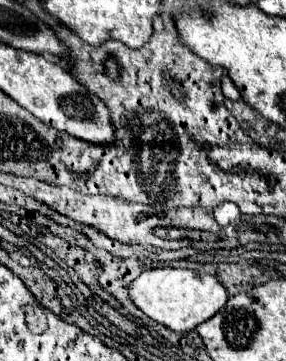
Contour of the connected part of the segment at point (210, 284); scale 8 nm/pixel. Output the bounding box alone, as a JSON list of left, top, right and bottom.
[128,268,228,332]

